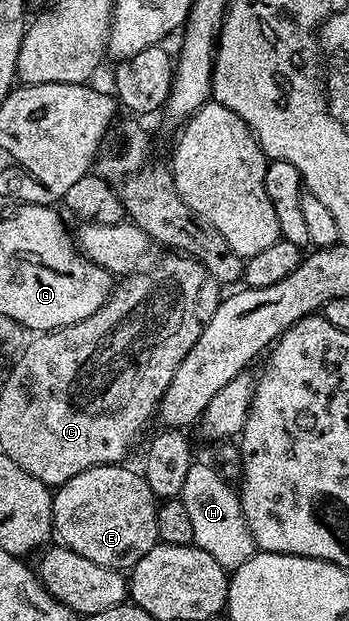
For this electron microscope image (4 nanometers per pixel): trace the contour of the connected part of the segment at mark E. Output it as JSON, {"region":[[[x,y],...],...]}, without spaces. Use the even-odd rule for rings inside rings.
{"region":[[[118,464],[87,468],[79,472],[79,476],[71,476],[71,480],[53,490],[53,532],[56,541],[103,568],[122,572],[132,570],[135,563],[143,560],[143,556],[147,556],[147,552],[158,545],[155,528],[158,499],[154,498],[144,476],[127,467],[128,465]]]}

